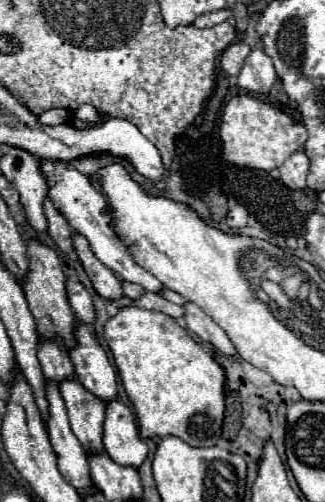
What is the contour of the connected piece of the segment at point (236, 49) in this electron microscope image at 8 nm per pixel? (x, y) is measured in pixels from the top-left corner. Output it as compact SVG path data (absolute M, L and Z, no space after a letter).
M236 42L236 44L230 44L224 54L220 56L220 66L222 70L228 74L228 76L236 76L246 60L246 56L250 54L250 46L246 46L244 42Z

